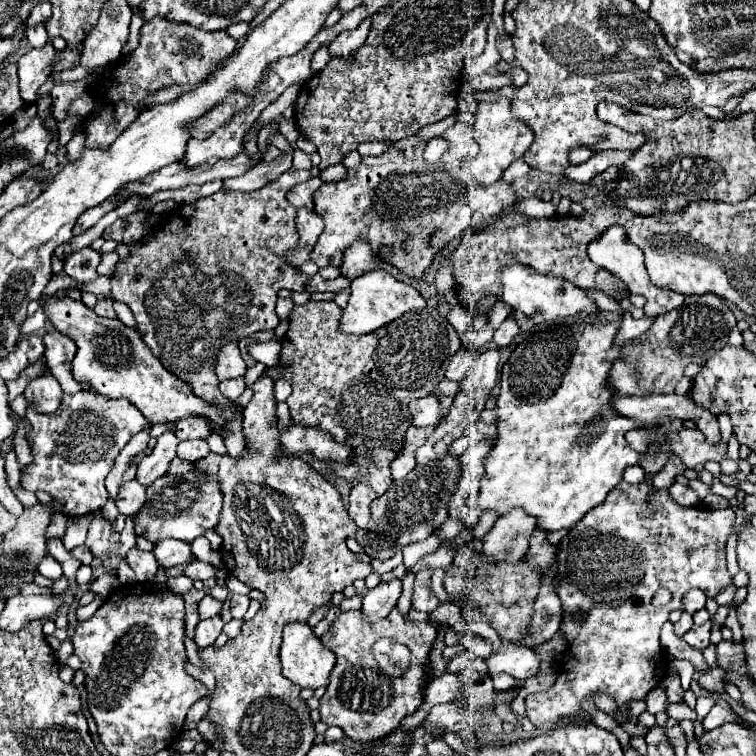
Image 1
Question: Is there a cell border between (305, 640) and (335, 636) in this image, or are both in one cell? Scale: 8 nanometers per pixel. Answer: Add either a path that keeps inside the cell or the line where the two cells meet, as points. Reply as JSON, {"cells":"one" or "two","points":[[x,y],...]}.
{"cells":"two","points":[[320,638],[322,645],[330,649],[335,655],[335,665],[330,673],[329,683],[326,688]]}

